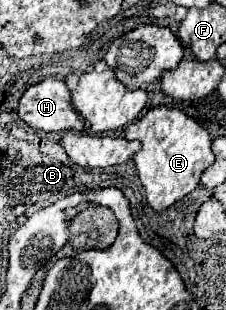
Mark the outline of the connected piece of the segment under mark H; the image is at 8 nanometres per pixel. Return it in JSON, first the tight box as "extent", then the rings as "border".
{"extent":[18,78,86,132],"border":[[[46,78],[30,86],[20,98],[18,114],[28,126],[44,132],[82,130],[86,122],[76,112],[66,82],[56,78]]]}

